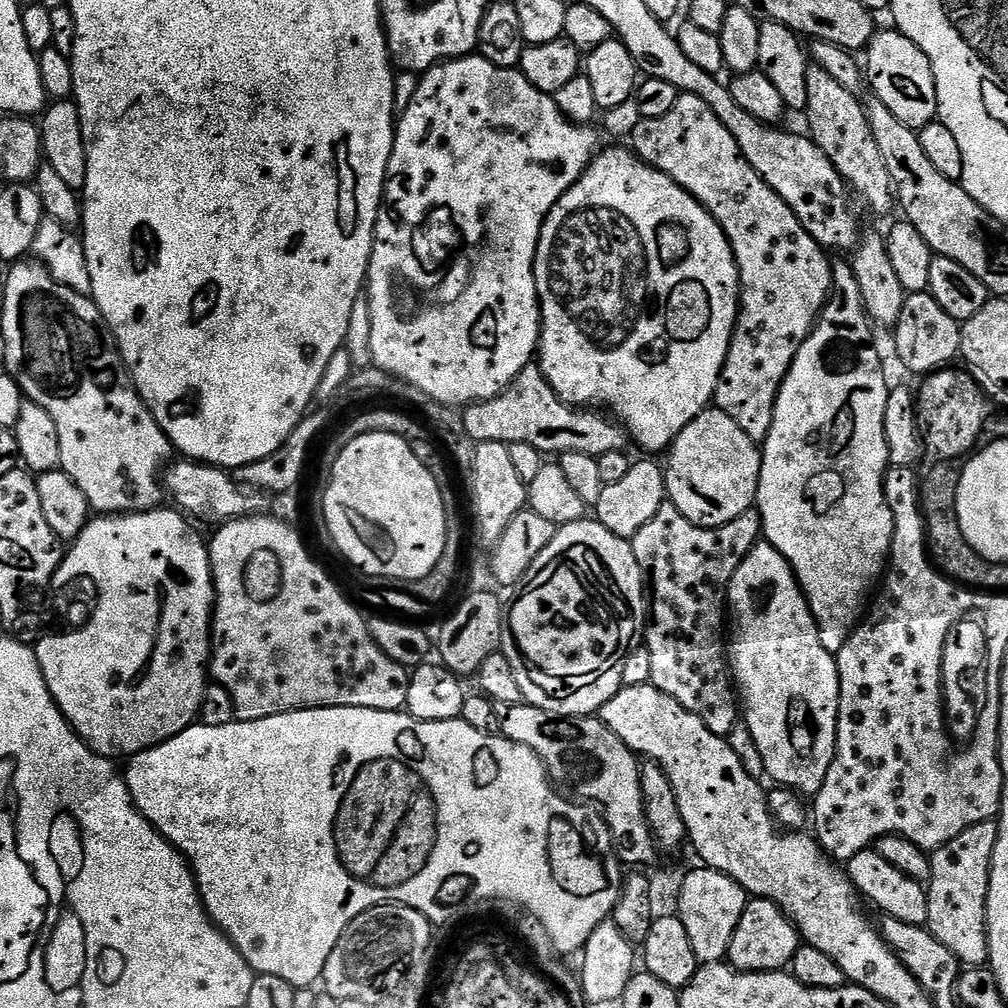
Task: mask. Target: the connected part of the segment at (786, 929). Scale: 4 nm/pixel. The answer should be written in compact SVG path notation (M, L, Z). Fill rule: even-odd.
M752 898L747 901L738 926L734 930L733 938L730 939L726 960L738 972L782 972L791 965L794 954L801 946L799 928L778 905L771 904L769 900Z

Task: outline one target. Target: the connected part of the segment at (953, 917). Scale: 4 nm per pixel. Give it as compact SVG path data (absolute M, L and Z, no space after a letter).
M987 820L970 826L970 830L962 830L958 838L931 853L932 877L926 885L926 927L964 966L988 964L988 879L992 873L992 855L999 833L999 823Z

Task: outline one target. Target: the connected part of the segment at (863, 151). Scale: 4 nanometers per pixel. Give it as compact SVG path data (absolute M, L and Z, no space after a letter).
M809 63L806 70L806 94L809 128L807 131L811 140L824 151L830 162L834 162L838 174L849 189L855 195L857 192L878 215L886 215L891 208L894 208L892 179L886 170L886 162L882 162L878 142L874 142L865 105L859 100L861 97L855 92L846 90L842 82L830 78L830 74L822 70L822 66L814 63Z

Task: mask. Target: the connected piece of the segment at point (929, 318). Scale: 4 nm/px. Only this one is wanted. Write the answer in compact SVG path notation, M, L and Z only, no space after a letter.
M914 292L905 295L902 314L898 318L896 335L896 356L912 372L931 374L953 363L960 356L961 325L928 292Z

